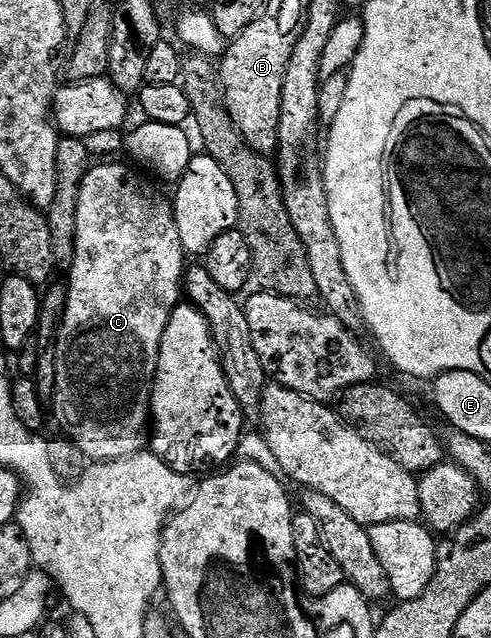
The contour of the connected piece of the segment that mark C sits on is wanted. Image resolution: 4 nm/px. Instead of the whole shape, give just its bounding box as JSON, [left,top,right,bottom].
[53,163,185,463]

